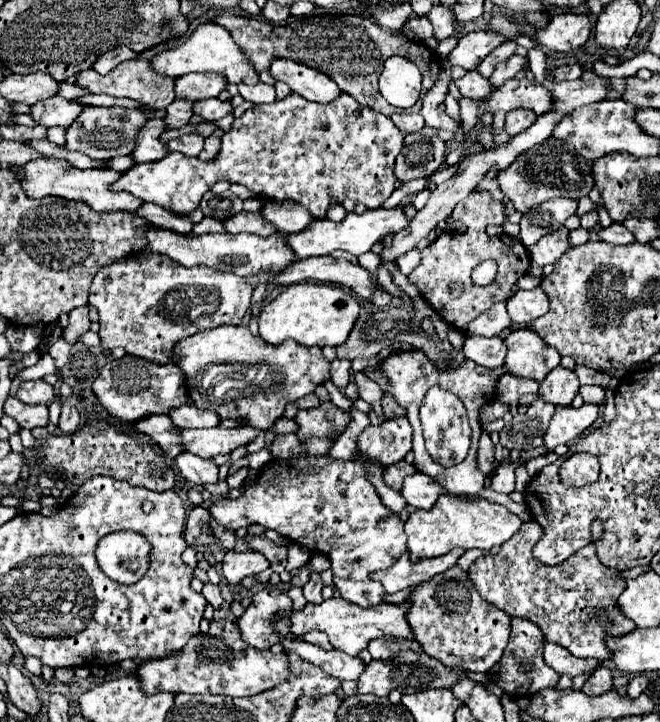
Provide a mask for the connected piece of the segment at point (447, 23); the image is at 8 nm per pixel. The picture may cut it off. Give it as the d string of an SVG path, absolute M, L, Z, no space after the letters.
M433 5L433 9L429 11L429 21L433 23L433 29L435 29L435 37L441 41L441 39L447 39L453 35L453 13L447 5Z

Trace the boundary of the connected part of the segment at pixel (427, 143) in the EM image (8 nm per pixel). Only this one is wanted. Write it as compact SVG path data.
M409 133L403 141L403 151L395 161L395 177L401 183L409 183L419 177L433 175L445 161L445 141L439 137L423 137L421 133Z

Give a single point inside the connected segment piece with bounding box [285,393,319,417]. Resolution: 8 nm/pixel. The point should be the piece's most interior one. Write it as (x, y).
(308, 401)

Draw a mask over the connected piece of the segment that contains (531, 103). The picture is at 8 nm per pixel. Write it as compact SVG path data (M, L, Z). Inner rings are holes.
M511 79L499 89L491 91L489 97L481 101L481 109L487 109L489 113L495 113L499 109L531 109L537 115L543 115L551 109L551 97L539 83L529 83L527 79Z

